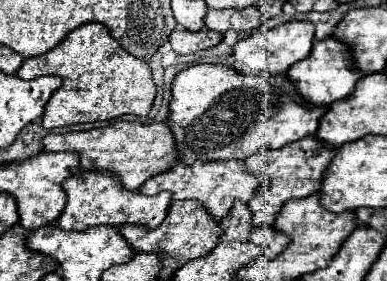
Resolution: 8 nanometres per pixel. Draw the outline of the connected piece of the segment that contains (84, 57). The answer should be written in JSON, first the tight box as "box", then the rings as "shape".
{"box":[17,24,155,130],"shape":[[[83,24],[75,28],[59,46],[41,56],[27,58],[17,70],[21,80],[31,80],[39,74],[55,74],[63,80],[45,108],[41,122],[45,130],[81,122],[113,120],[123,114],[147,116],[155,100],[155,82],[149,64],[127,54],[101,24]]]}

